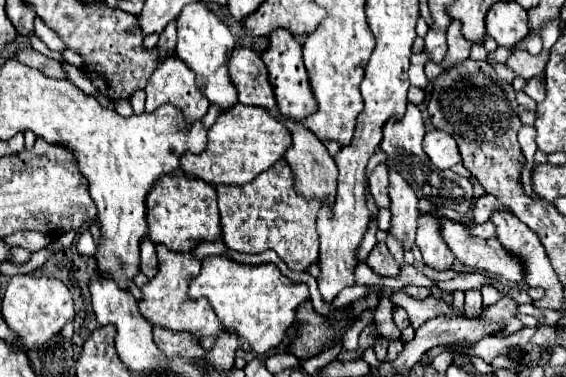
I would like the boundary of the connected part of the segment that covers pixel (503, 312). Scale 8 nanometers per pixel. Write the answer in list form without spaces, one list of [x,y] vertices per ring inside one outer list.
[[[504,296],[504,298],[500,298],[494,306],[490,306],[490,308],[486,308],[486,310],[482,310],[482,314],[478,316],[478,320],[504,322],[504,324],[508,326],[508,330],[504,330],[504,334],[496,334],[496,336],[504,338],[504,336],[510,336],[512,332],[518,332],[518,330],[522,330],[522,328],[524,328],[524,326],[522,326],[522,322],[514,316],[516,312],[518,312],[516,302],[514,302],[512,298],[508,298],[508,296]]]

